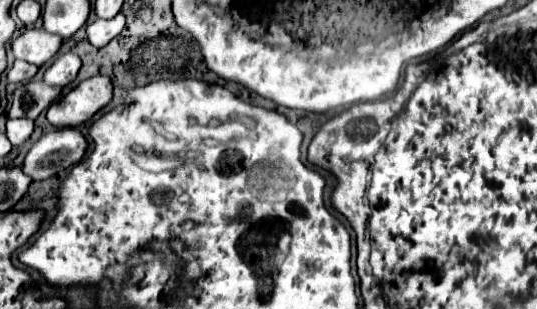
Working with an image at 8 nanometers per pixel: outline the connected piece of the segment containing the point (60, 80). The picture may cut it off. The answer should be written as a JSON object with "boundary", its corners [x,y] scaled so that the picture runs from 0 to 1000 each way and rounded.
{"boundary":[[[114,175],[106,181],[106,194],[84,227],[80,265],[91,278],[125,278],[143,252],[143,233],[151,220],[151,194],[143,175]]]}

